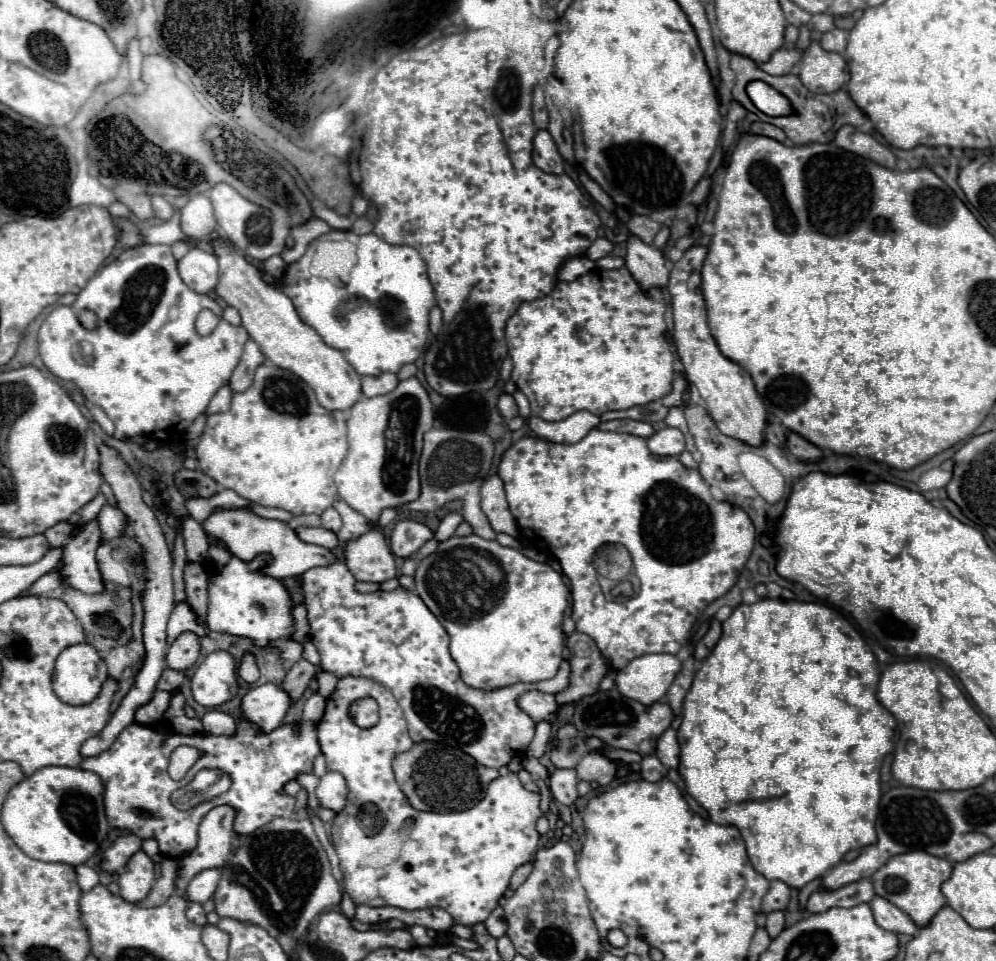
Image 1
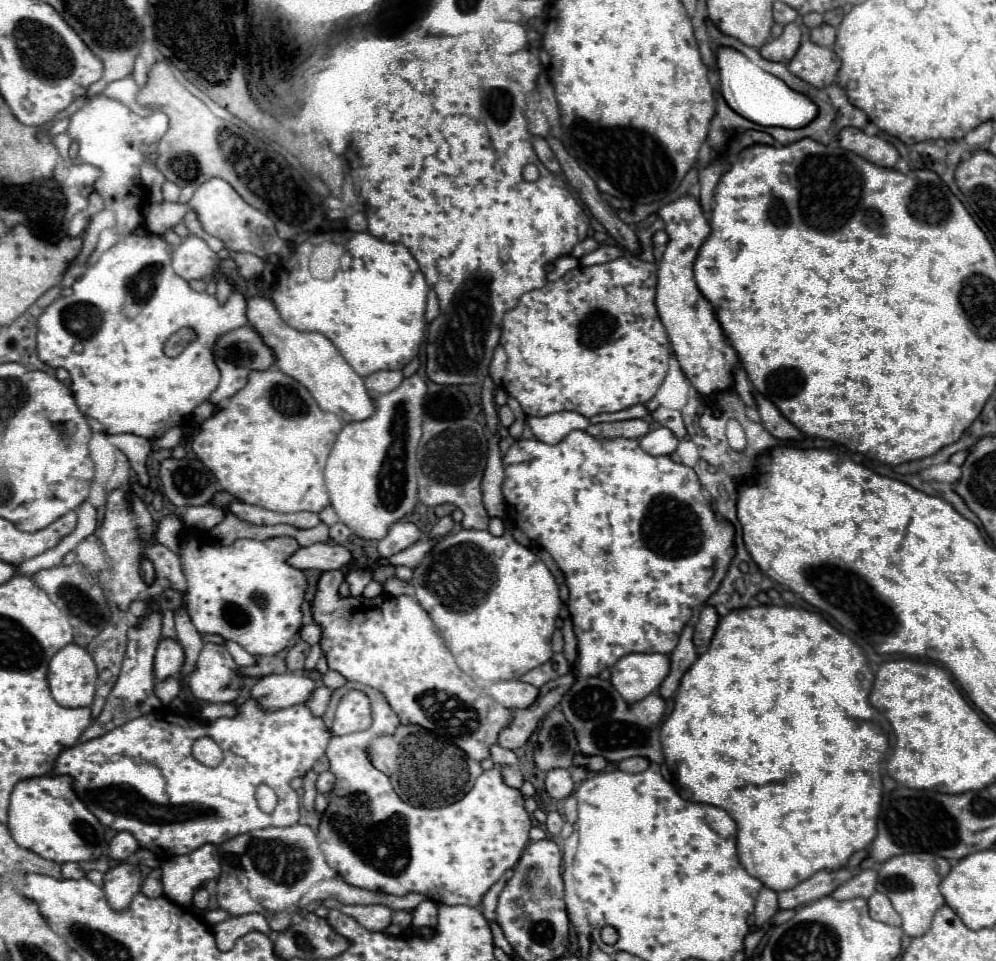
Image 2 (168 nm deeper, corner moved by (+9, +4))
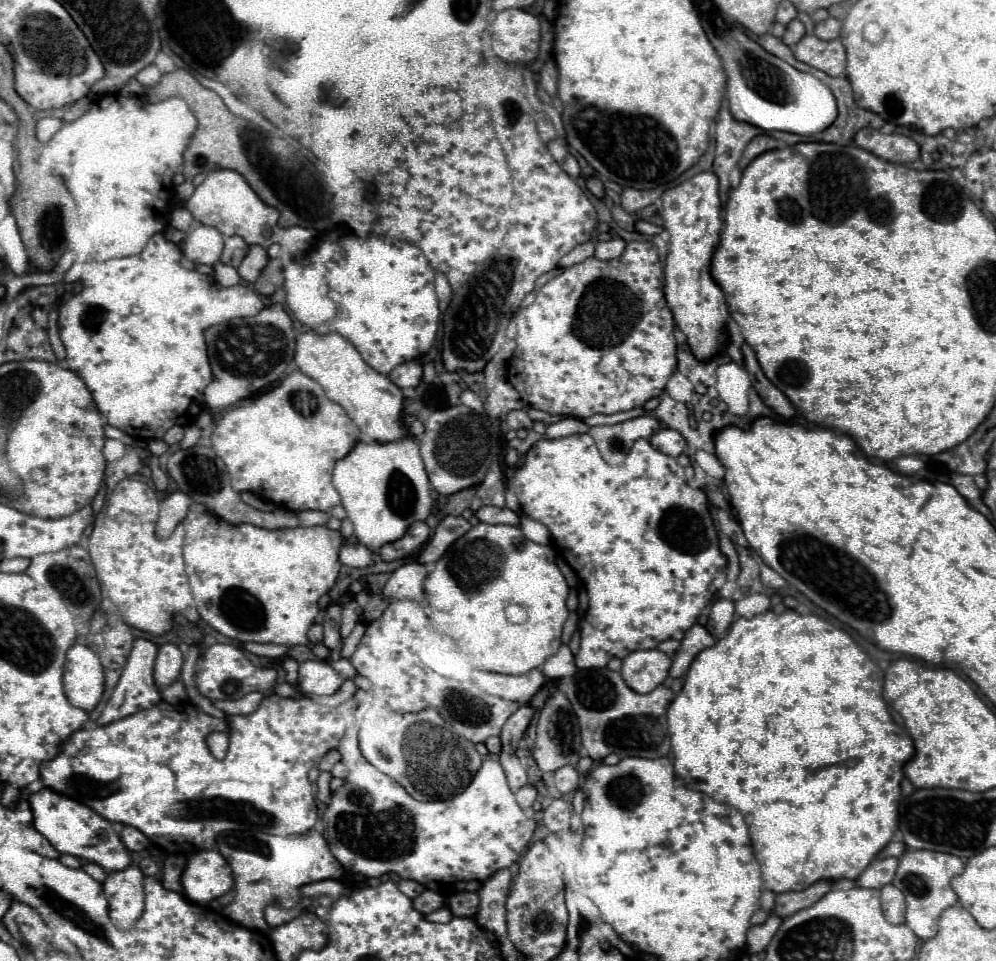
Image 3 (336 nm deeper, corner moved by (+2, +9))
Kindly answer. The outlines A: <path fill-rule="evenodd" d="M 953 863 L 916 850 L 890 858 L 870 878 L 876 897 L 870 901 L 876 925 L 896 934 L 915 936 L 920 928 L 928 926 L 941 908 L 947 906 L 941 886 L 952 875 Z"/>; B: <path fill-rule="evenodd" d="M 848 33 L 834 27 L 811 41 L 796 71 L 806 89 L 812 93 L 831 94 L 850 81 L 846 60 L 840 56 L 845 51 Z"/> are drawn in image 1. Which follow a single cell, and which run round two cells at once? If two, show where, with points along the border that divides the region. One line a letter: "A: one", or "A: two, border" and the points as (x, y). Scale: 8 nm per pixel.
A: two, border (877, 895), (888, 899), (900, 908), (918, 929)
B: two, border (818, 39), (821, 47), (826, 50), (836, 51), (839, 54)

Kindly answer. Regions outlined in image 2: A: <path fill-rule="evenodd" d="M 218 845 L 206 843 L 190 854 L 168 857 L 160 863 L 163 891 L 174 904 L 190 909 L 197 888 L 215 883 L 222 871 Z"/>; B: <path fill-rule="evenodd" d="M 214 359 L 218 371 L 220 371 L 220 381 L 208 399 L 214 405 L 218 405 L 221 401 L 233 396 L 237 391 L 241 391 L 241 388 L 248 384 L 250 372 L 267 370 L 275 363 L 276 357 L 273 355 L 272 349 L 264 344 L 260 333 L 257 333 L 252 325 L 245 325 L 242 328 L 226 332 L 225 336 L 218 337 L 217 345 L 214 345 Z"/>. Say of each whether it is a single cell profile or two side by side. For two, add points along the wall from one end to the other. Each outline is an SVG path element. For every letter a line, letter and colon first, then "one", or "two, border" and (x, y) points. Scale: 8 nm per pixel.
A: one
B: one

